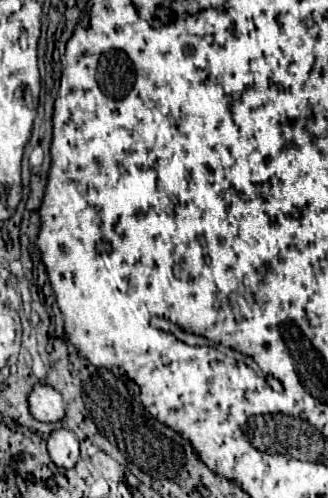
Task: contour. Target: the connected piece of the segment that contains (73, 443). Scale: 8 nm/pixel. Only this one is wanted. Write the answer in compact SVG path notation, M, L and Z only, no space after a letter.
M58 428L58 430L50 432L48 454L56 466L72 468L80 458L76 434L72 430L66 430L66 428Z

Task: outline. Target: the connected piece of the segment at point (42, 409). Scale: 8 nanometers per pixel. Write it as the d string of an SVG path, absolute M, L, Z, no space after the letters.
M38 382L28 394L28 408L32 416L40 422L58 422L64 416L64 402L58 390Z

